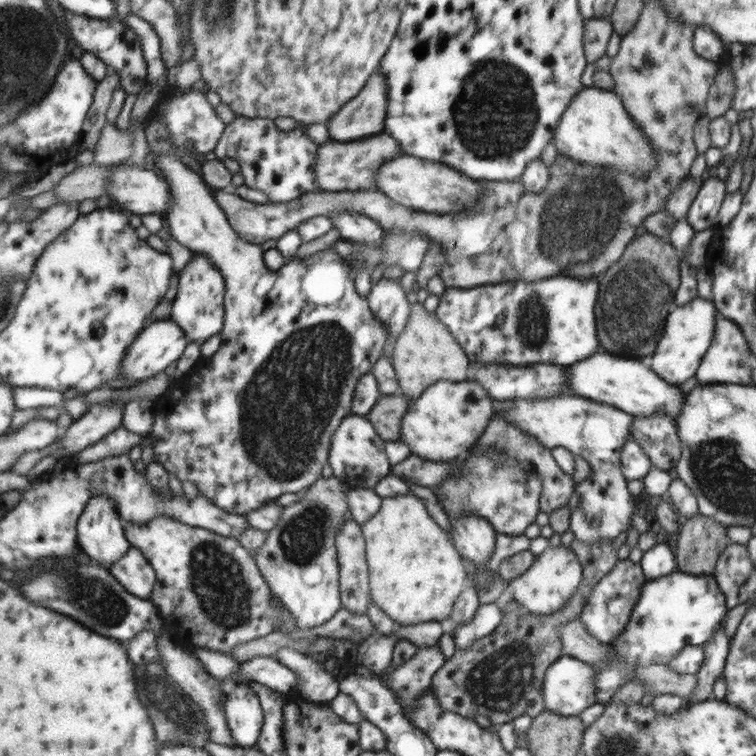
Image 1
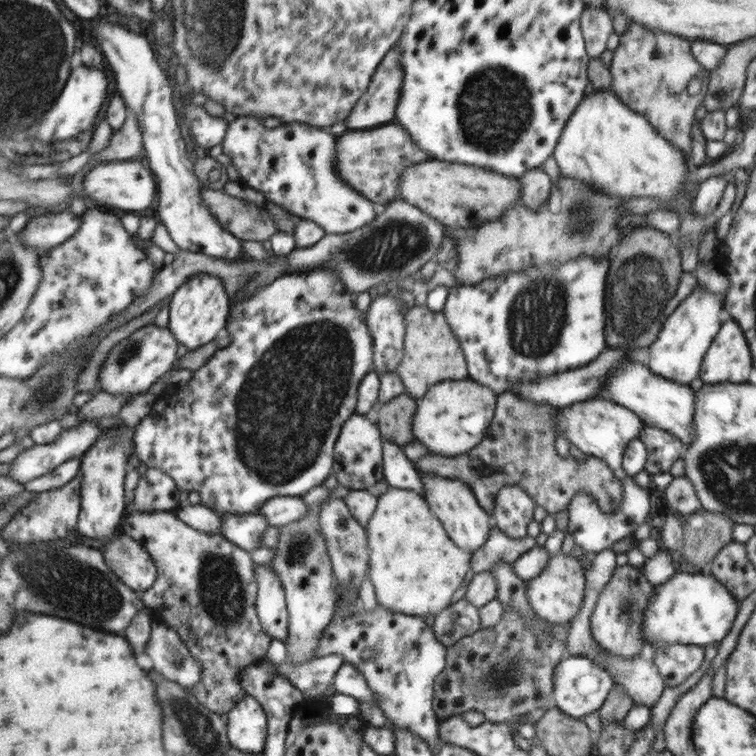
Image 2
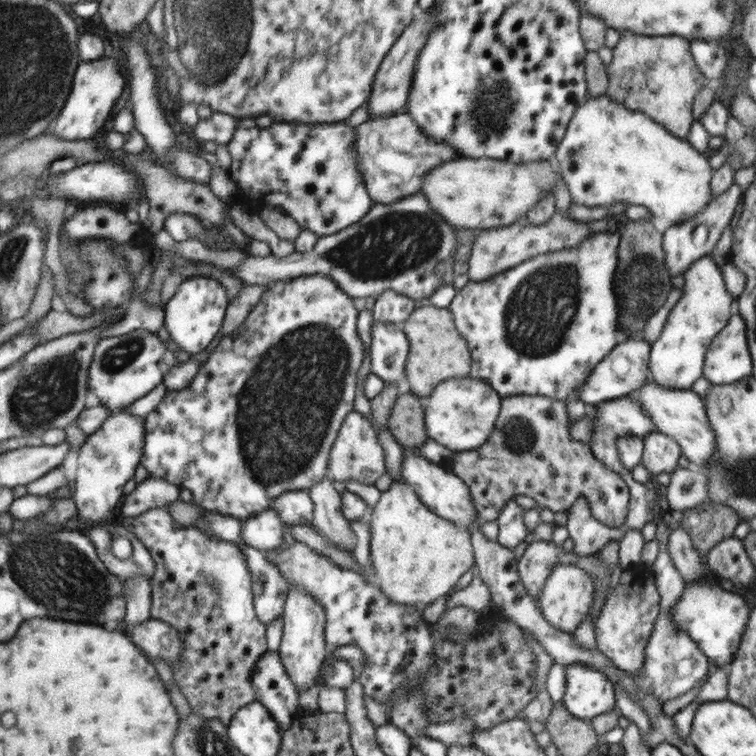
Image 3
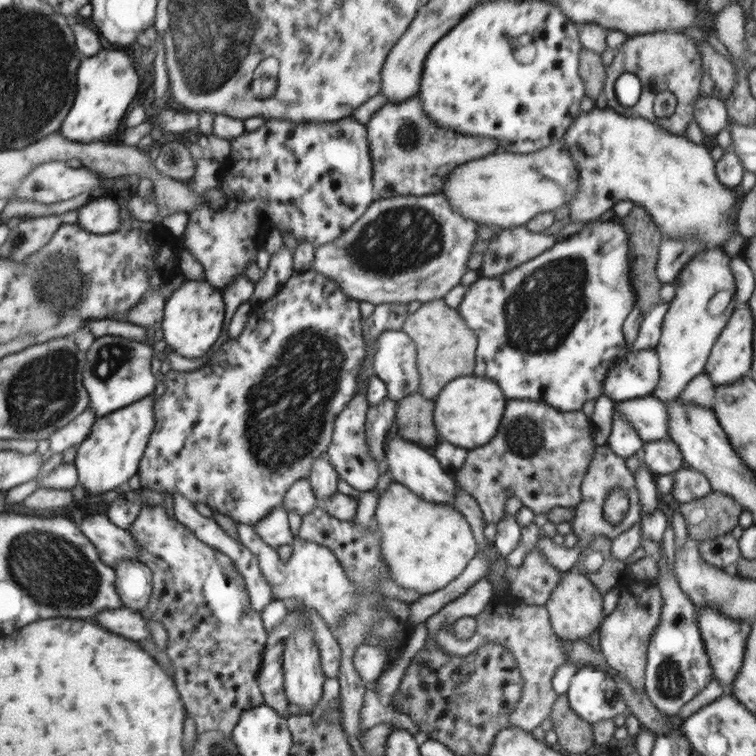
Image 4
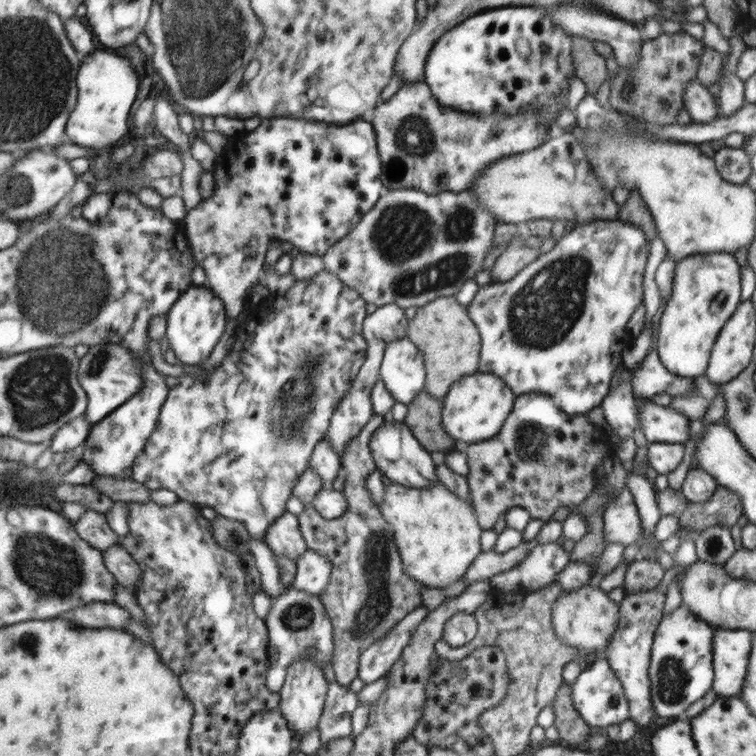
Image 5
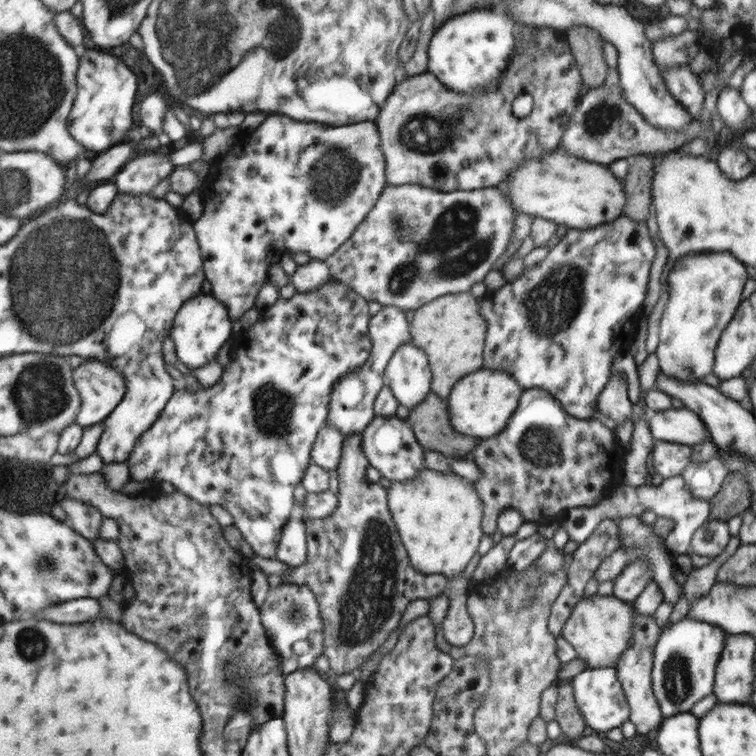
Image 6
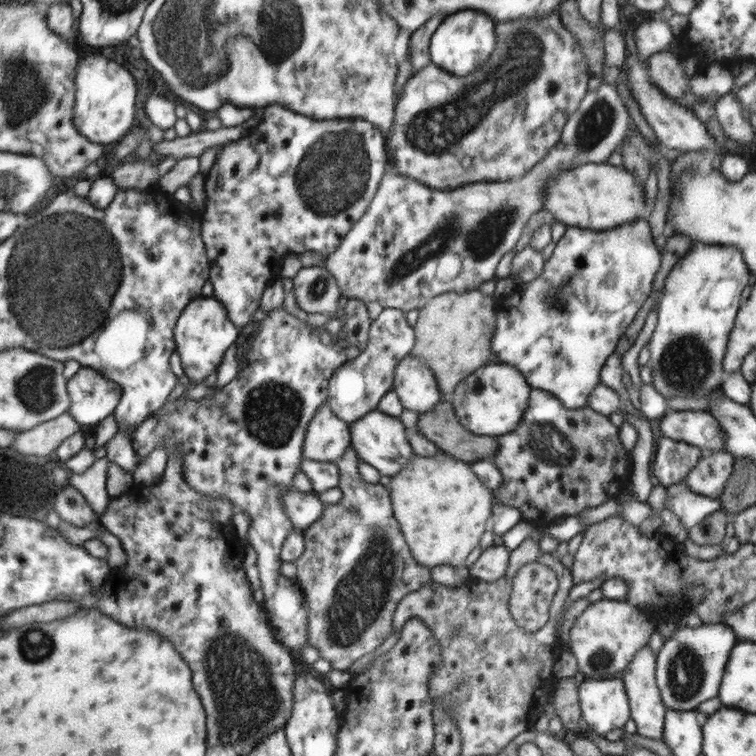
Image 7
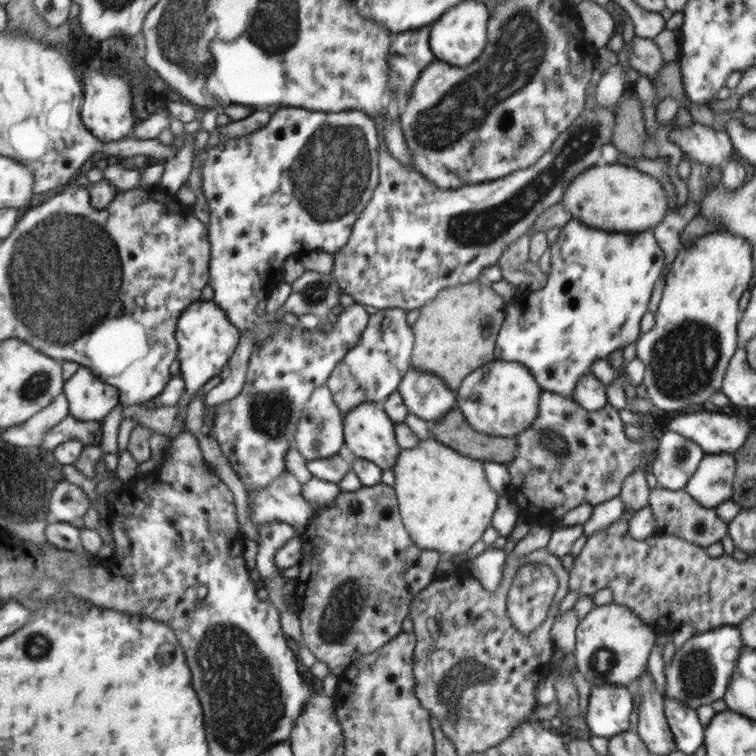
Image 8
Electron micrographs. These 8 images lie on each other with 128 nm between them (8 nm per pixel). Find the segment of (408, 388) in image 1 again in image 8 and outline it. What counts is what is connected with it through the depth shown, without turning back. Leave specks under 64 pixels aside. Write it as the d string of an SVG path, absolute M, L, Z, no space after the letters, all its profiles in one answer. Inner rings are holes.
M482 280L445 287L418 308L418 316L411 326L415 333L412 368L440 377L455 391L476 368L493 360L495 336L500 332L499 326L505 316L503 301L502 296Z

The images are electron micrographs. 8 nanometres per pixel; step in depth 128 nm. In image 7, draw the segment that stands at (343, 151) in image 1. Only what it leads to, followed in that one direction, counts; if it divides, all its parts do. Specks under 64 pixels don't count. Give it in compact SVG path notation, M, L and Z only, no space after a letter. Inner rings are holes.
M558 12L542 17L517 17L495 24L495 50L489 60L472 72L473 76L453 76L436 64L428 64L425 68L414 69L403 85L402 93L397 96L392 128L387 132L390 162L400 175L444 190L481 181L510 181L524 176L559 142L561 126L580 107L591 76L581 47L573 34L563 27ZM519 101L525 103L521 112L517 110Z

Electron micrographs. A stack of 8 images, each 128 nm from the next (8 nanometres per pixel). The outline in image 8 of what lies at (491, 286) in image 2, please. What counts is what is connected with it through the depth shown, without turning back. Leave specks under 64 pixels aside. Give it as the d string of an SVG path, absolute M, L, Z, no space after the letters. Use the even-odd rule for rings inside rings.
M570 218L559 229L555 237L555 242L551 243L551 246L549 246L549 256L550 267L545 285L542 288L531 291L530 296L523 301L523 305L526 309L521 321L524 321L524 325L519 326L519 324L515 322L513 328L509 328L509 322L507 322L507 332L505 332L505 328L500 328L500 334L497 335L497 340L495 340L493 356L499 360L517 361L523 364L525 367L529 368L534 379L537 380L537 384L540 385L541 390L557 393L571 399L573 387L576 386L576 380L590 370L591 363L595 359L607 359L607 354L611 354L611 352L617 350L617 348L623 349L637 338L637 334L639 334L639 320L641 320L641 316L643 316L645 310L647 310L653 284L655 284L655 280L657 280L657 276L659 276L659 272L662 270L663 252L661 252L661 248L655 244L653 232L650 230L644 230L643 232L614 233L593 228L592 226L583 224L577 219Z

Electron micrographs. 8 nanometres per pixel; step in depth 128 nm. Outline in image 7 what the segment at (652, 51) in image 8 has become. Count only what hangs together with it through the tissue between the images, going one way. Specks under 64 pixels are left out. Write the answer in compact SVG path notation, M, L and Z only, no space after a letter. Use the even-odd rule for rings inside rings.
M669 50L650 54L646 58L646 73L648 81L669 98L681 98L683 92L688 90L689 77L684 74L684 69L680 67L680 57L672 54Z

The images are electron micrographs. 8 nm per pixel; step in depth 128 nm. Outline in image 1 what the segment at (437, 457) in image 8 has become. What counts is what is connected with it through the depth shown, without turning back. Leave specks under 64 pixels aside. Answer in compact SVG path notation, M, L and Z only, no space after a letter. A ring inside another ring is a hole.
M385 497L374 516L361 524L366 542L368 592L371 600L399 626L441 622L463 590L465 568L455 546L417 497Z

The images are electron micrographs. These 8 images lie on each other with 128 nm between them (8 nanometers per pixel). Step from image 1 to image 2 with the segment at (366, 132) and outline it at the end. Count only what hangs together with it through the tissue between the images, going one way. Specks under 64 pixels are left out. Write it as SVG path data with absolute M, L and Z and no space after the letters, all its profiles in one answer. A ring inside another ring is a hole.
M394 46L381 59L371 75L369 88L345 120L346 130L372 129L395 118L403 76L399 55L398 48Z

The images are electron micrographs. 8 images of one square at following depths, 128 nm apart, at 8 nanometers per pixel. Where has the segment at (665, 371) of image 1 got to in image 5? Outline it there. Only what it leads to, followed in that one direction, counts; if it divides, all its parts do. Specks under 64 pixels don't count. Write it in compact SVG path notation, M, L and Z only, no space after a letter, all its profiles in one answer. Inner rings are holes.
M701 253L689 255L685 259L679 259L674 266L670 297L666 301L664 310L660 315L658 339L654 347L657 358L661 361L663 368L675 376L690 379L704 374L713 343L718 337L718 332L733 314L737 304L739 304L739 266L737 266L732 253ZM719 292L725 294L725 302L723 302L721 310L709 312L709 306L711 306L713 298Z

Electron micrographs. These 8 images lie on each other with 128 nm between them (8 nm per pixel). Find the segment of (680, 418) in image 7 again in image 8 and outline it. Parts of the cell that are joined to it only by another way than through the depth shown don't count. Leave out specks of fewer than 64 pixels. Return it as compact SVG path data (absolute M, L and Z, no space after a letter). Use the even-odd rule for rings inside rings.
M703 410L670 419L666 429L700 445L705 455L733 454L747 442L750 434L748 421Z

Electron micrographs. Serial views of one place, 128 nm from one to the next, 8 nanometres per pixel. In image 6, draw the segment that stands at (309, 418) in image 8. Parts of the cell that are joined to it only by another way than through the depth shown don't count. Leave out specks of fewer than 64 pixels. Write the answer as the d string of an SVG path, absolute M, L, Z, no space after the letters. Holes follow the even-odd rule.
M325 422L323 428L317 431L315 443L312 446L311 463L327 472L336 470L340 465L344 439L345 436L341 431Z

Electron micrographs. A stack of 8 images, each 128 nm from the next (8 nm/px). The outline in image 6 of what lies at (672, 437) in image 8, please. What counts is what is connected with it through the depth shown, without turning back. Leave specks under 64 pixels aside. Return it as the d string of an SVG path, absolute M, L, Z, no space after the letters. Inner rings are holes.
M655 441L651 449L653 470L662 480L675 477L689 464L689 454L691 448L685 444Z

